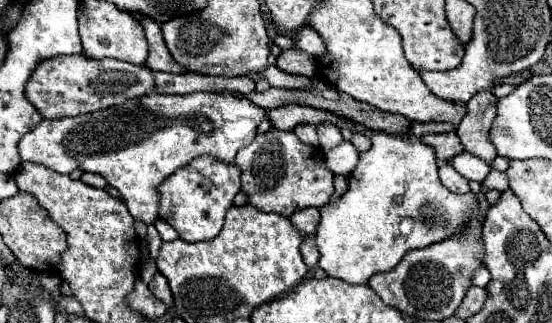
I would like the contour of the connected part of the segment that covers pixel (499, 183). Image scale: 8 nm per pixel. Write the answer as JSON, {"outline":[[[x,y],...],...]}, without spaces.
{"outline":[[[490,170],[488,178],[482,182],[482,186],[484,186],[486,192],[490,192],[490,190],[498,190],[498,192],[508,190],[508,178],[506,178],[506,172]]]}

